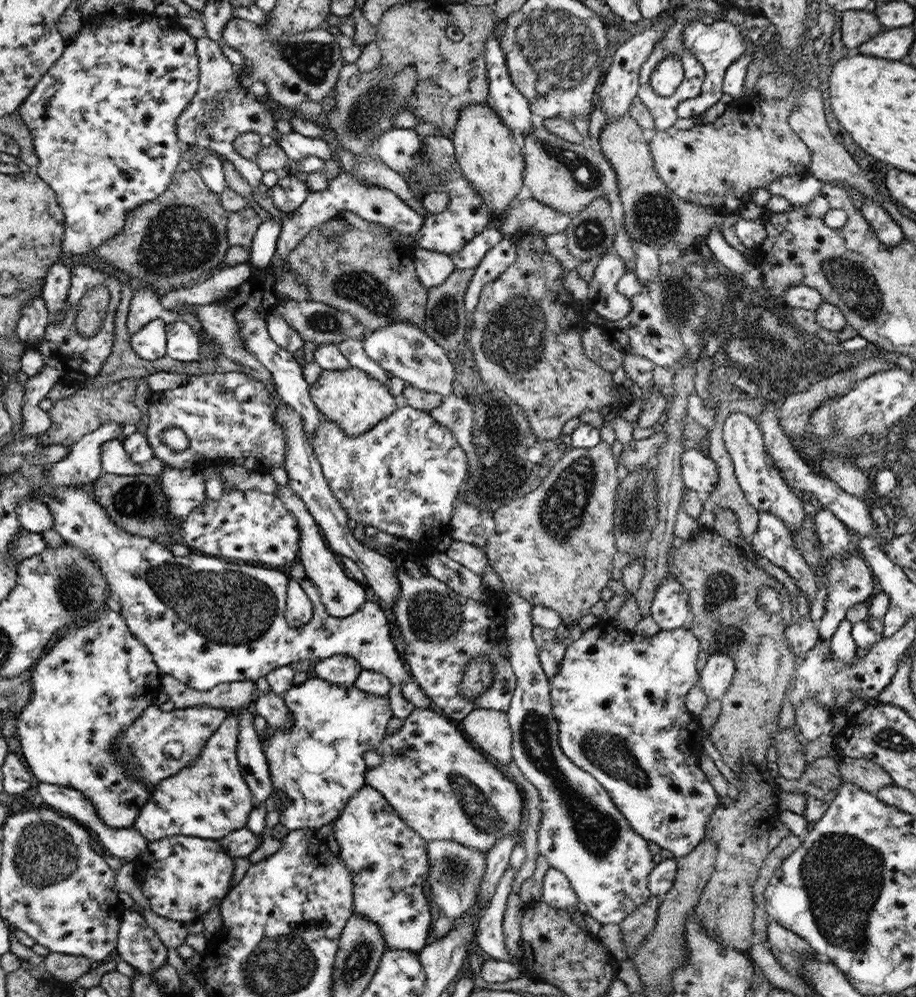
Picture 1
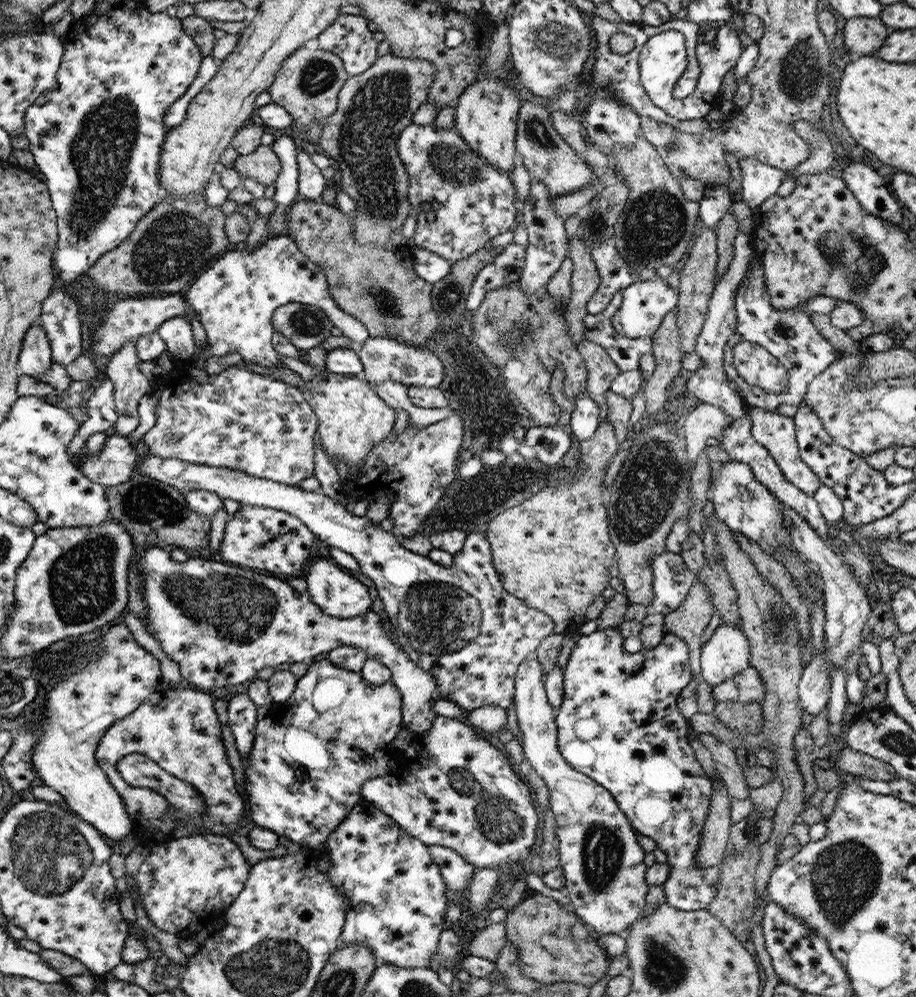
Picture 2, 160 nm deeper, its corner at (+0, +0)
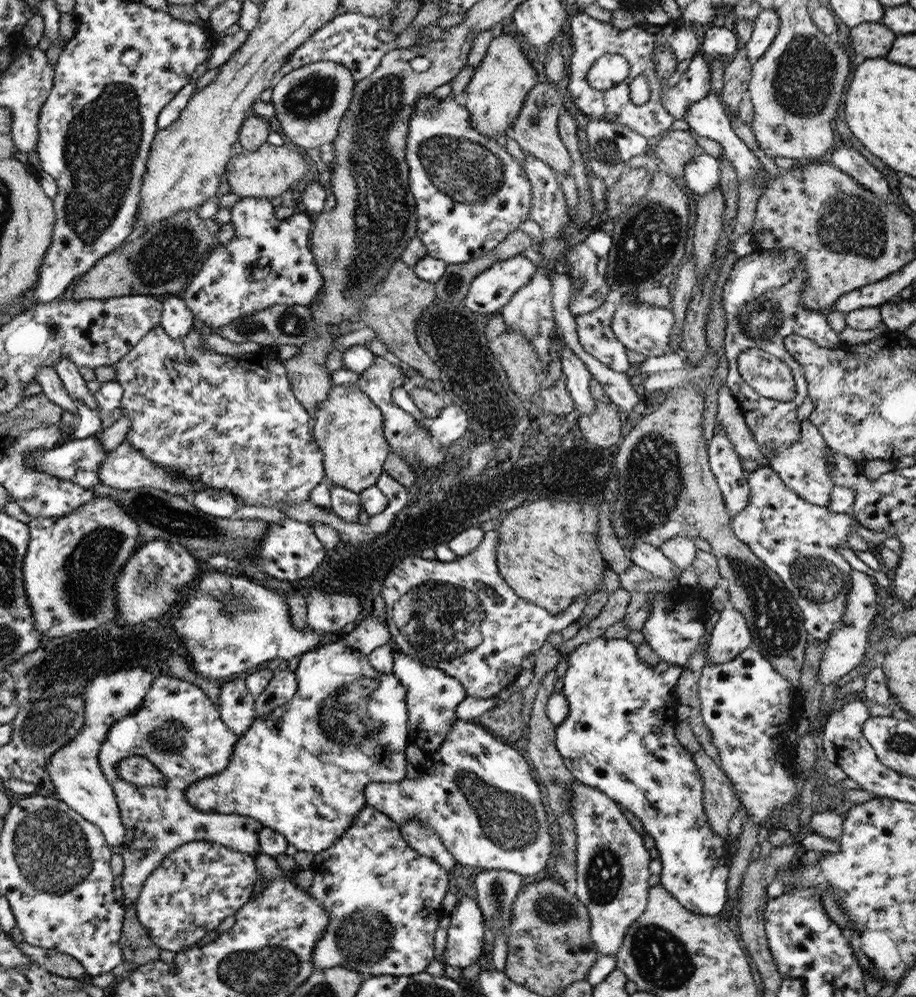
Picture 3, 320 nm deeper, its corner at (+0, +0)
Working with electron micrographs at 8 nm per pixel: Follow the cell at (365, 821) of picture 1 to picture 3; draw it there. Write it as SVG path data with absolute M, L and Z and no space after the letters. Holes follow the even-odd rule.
M367 805L357 815L353 826L333 846L314 855L311 869L314 877L309 894L329 912L329 923L313 952L315 969L342 967L364 977L400 977L421 974L435 960L434 933L446 920L442 900L452 886L445 868L410 848L401 837L400 825L396 821Z

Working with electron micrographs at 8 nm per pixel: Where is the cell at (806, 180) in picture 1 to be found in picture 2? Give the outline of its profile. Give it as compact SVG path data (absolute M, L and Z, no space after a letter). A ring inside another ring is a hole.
M750 157L738 161L742 171L742 200L755 210L767 198L775 195L786 171Z

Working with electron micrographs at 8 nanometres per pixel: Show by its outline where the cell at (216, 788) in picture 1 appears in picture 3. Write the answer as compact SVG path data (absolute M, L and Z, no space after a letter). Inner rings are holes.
M134 756L120 761L117 771L125 781L135 785L165 785L165 776L144 757Z

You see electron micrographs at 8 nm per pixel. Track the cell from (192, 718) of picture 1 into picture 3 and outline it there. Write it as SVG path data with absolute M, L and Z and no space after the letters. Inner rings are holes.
M161 676L154 679L139 710L109 728L98 760L113 785L126 828L125 842L118 850L124 860L121 888L127 909L137 902L146 880L162 860L186 843L206 840L238 852L260 854L259 835L264 827L261 822L236 813L202 812L194 808L185 795L197 780L218 775L229 767L232 750L236 750L232 744L237 744L238 738L222 719L200 687L184 679ZM134 756L144 757L158 768L165 776L165 785L135 785L125 781L117 771L118 763Z

